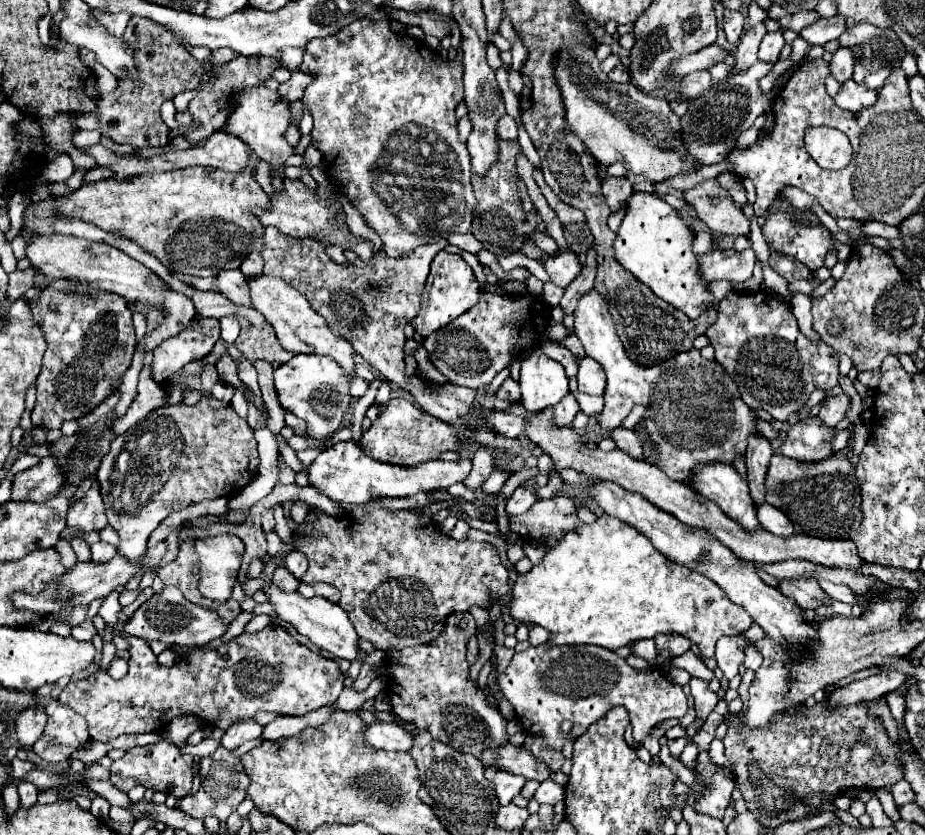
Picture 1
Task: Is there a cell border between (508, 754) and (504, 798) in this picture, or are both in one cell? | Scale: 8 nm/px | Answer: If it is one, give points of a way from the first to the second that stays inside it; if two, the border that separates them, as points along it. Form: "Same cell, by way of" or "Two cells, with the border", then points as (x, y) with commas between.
Two cells, with the border (484, 769), (499, 768), (501, 771), (508, 771), (511, 772), (513, 775), (522, 775), (525, 779), (528, 780)

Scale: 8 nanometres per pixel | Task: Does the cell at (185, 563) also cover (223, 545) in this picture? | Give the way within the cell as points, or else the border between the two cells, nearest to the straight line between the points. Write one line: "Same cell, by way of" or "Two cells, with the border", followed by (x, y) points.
Two cells, with the border (194, 540), (194, 548), (198, 555), (198, 562), (196, 562), (198, 567), (197, 587), (204, 598), (212, 600)

